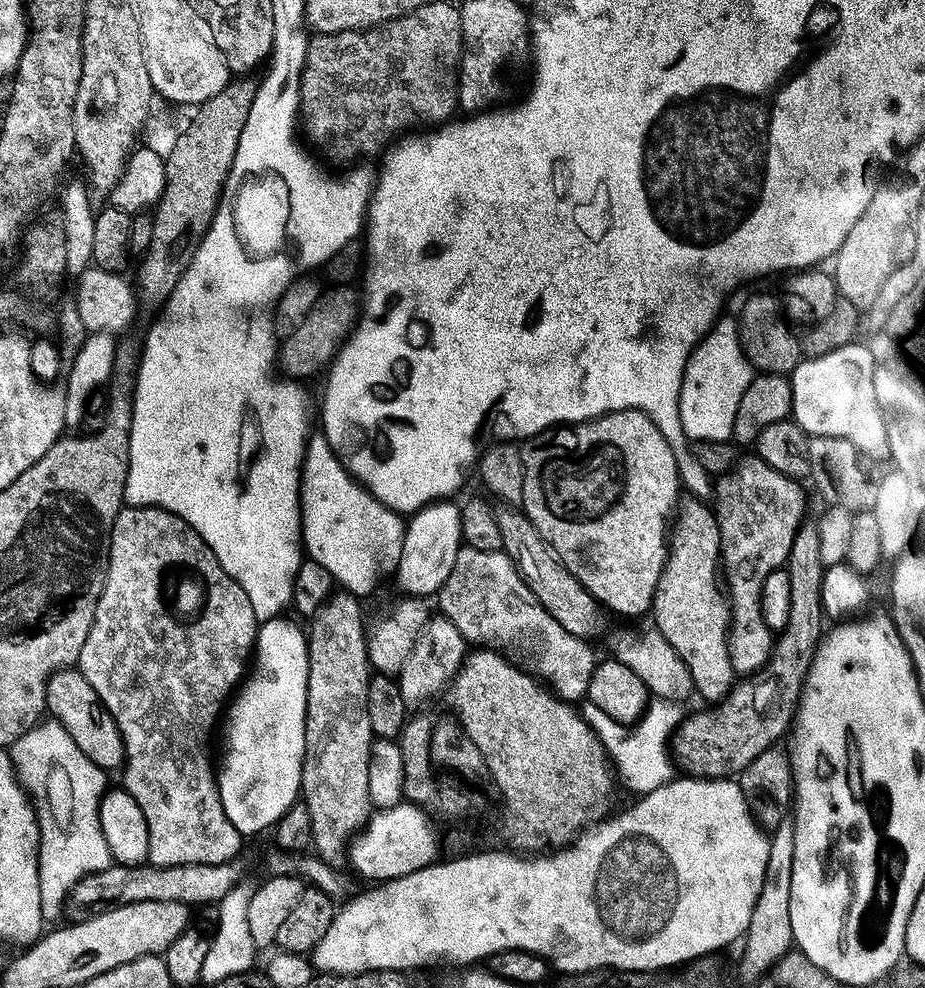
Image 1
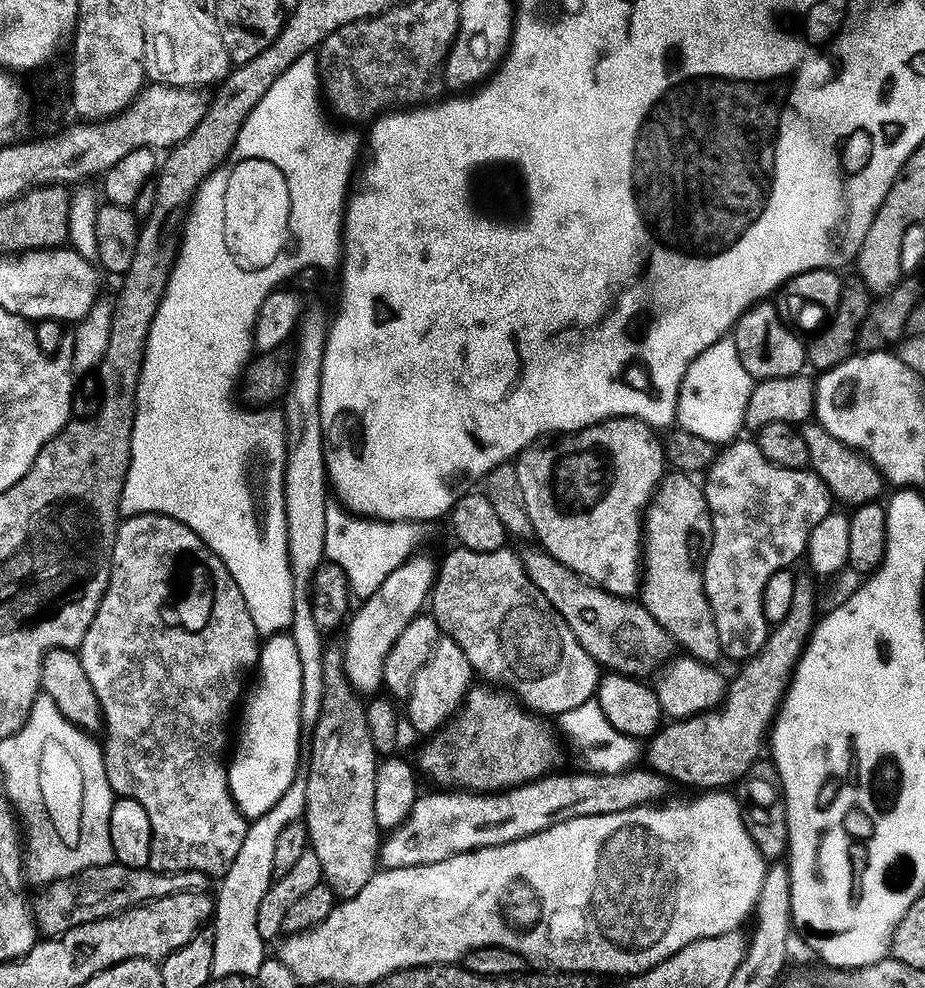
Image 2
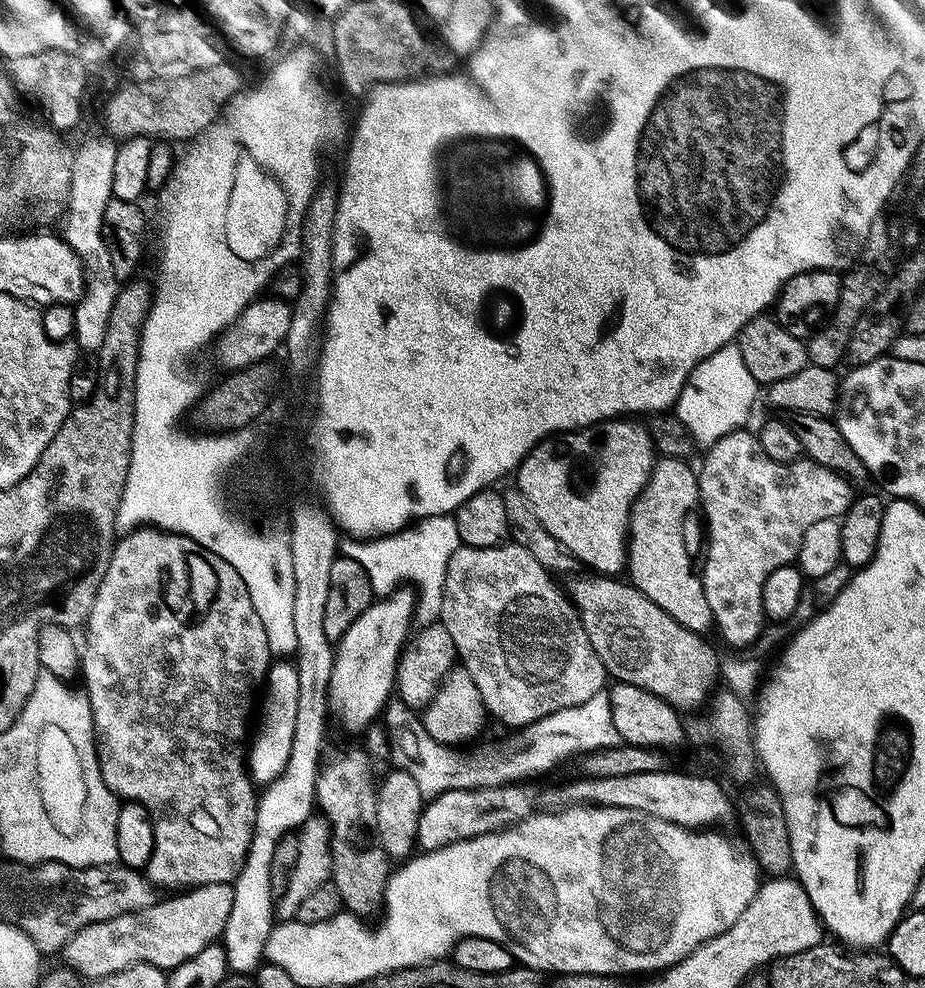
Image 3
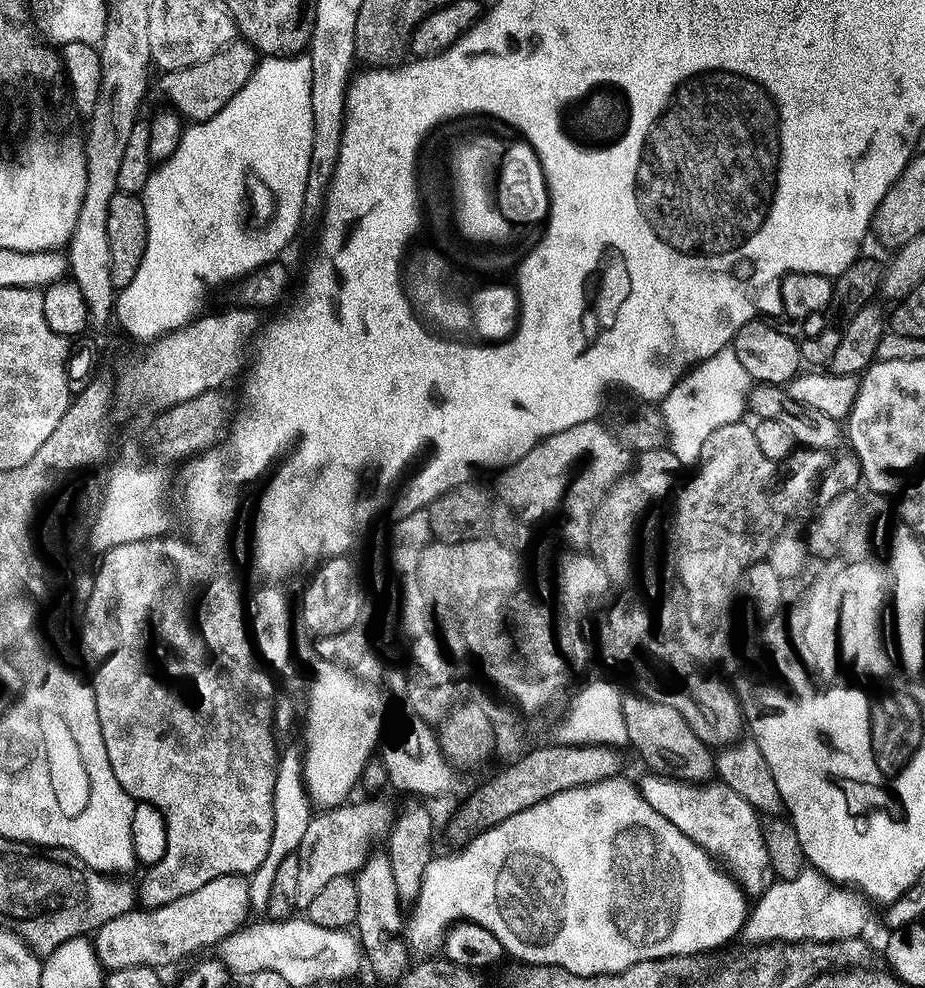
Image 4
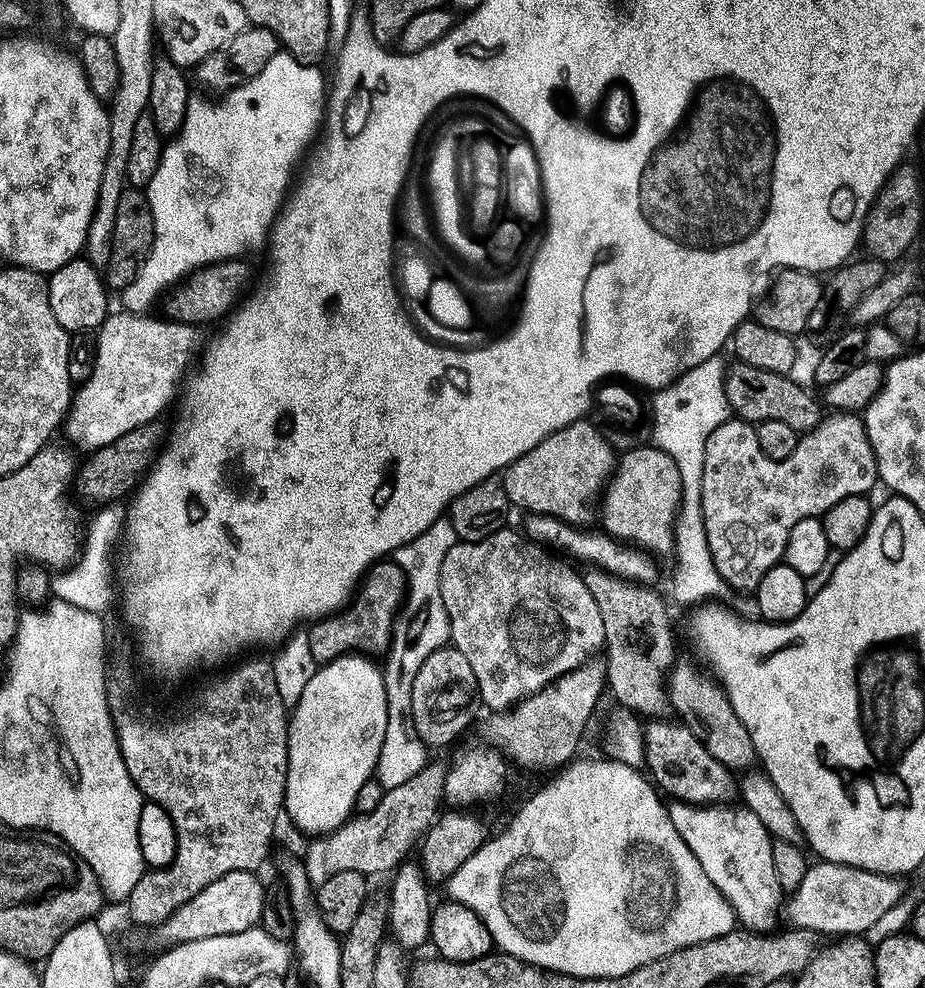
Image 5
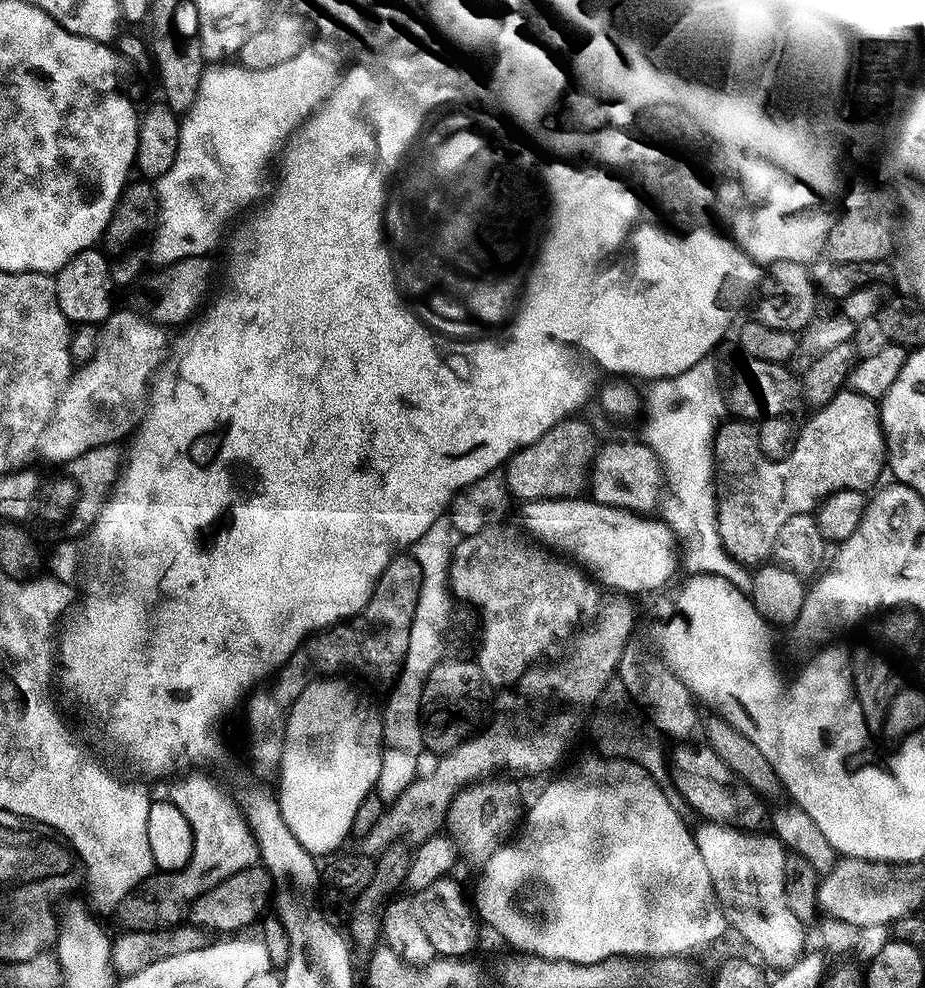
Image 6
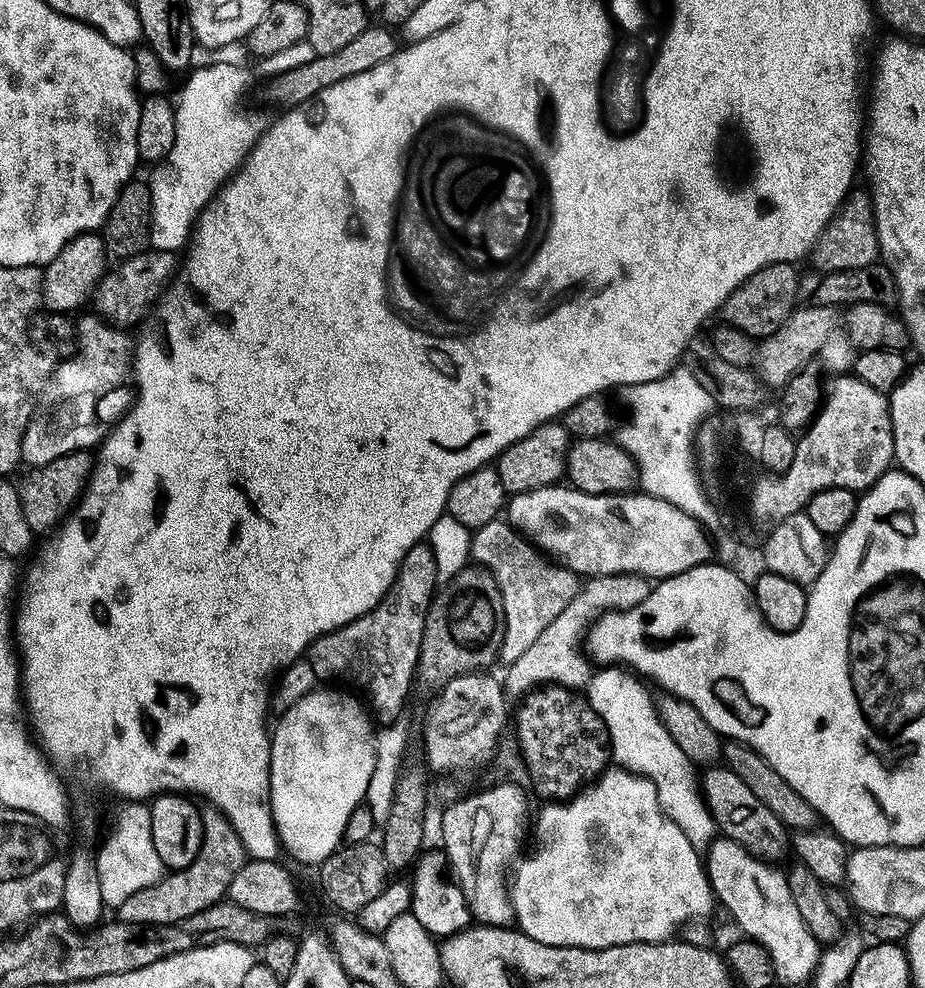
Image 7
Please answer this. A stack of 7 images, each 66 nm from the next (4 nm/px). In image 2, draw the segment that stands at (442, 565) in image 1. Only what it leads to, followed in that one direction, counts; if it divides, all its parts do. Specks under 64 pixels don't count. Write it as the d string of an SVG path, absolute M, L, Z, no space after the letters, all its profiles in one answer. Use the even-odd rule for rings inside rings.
M413 554L393 573L386 576L374 594L370 594L360 604L361 608L351 613L347 621L348 633L342 643L344 673L357 693L376 694L384 683L384 659L390 654L390 646L398 638L405 626L415 617L421 615L423 606L429 599L432 585L436 583L438 564L428 556ZM356 612L356 613L355 613ZM352 620L352 621L351 621Z

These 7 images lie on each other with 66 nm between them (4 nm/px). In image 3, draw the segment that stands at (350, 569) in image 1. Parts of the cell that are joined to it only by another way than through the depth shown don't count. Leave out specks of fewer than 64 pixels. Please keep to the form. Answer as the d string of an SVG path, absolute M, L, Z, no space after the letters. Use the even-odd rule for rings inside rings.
M451 513L420 517L388 536L346 538L340 544L343 557L363 570L375 597L388 596L401 582L410 583L414 587L417 599L413 623L420 628L435 624L440 619L447 564L450 556L460 547L457 522Z

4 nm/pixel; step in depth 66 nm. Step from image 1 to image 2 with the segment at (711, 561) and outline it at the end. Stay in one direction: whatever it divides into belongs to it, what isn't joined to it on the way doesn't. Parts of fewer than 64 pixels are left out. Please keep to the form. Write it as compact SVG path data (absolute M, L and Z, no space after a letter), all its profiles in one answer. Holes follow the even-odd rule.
M675 470L669 471L664 479L661 480L660 485L656 487L656 493L652 495L652 501L644 509L644 523L642 525L642 575L638 589L638 599L646 610L650 610L650 614L654 614L654 622L658 622L658 626L662 626L662 630L666 630L679 647L681 644L684 647L681 649L687 655L703 662L716 662L716 659L721 659L722 656L720 643L718 642L718 626L714 626L714 614L710 610L710 602L704 593L704 574L702 571L702 549L712 535L712 519L708 513L708 503L704 497L703 487L697 481L695 484L692 480L695 479L689 473L677 472Z

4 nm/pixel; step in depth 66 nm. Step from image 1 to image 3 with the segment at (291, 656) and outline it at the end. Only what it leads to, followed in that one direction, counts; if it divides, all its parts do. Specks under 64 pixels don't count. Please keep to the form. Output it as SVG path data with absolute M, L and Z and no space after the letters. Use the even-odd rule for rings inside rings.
M276 662L268 669L266 685L268 684L268 697L264 700L264 717L260 720L260 729L252 740L252 749L246 752L246 768L257 785L267 786L276 780L290 758L290 742L294 742L294 718L298 714L298 674L295 663Z

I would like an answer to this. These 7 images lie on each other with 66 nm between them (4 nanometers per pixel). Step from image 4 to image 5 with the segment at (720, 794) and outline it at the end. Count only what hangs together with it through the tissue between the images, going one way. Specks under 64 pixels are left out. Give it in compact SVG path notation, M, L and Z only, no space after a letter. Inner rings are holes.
M672 802L667 805L668 817L670 822L674 822L674 830L690 846L694 858L706 870L706 878L718 886L720 893L730 902L733 914L736 915L737 921L747 931L767 933L772 924L772 919L776 916L776 911L782 908L782 889L778 882L778 874L774 870L774 858L772 857L772 842L774 837L754 818L754 814L749 808L743 806L721 806L719 804L710 804L701 806L698 804L686 804L683 802Z

